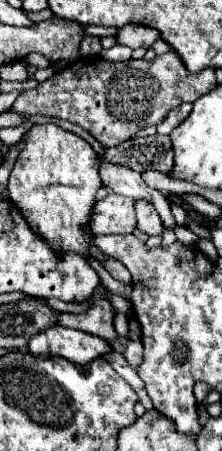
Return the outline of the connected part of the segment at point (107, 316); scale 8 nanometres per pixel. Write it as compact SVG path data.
M102 287L96 289L94 305L88 311L84 311L84 313L60 313L56 317L56 323L112 341L116 337L116 331L114 331L114 325L112 325L114 307L106 299L98 297L100 291L102 291Z

